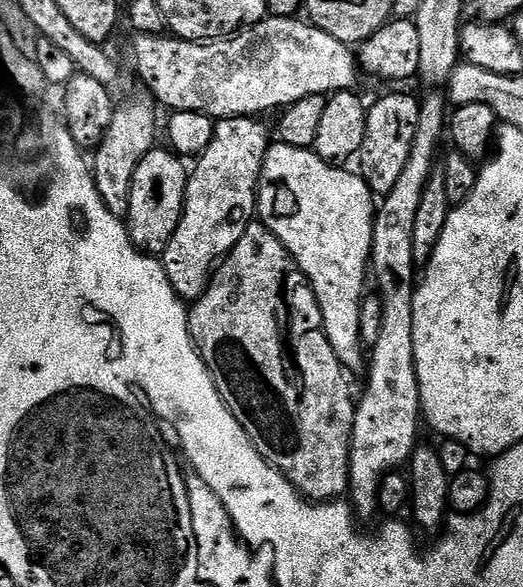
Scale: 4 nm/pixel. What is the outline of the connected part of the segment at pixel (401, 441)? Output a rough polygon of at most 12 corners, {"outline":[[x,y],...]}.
{"outline":[[422,98],[409,163],[375,211],[383,305],[351,428],[349,504],[380,512],[384,473],[420,440],[413,222],[445,137]]}

